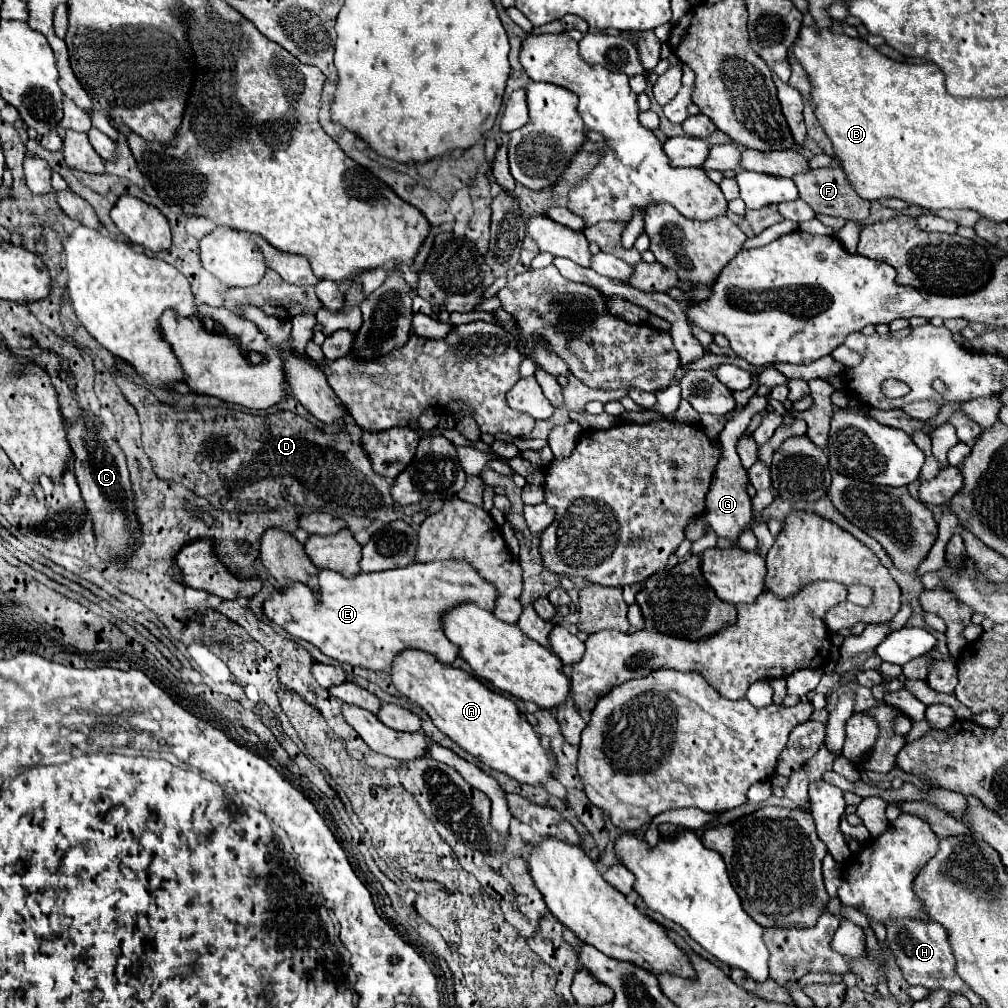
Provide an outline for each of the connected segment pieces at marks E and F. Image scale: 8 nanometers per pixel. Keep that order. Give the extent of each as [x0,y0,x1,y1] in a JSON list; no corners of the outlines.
[[263,560,495,670],[793,166,869,220]]

